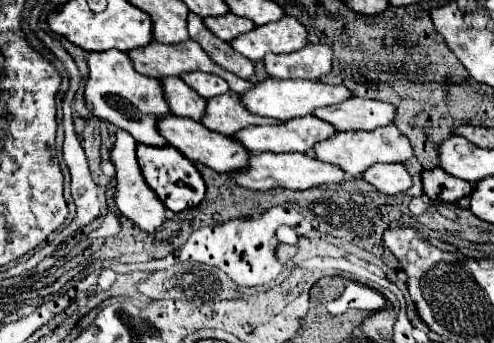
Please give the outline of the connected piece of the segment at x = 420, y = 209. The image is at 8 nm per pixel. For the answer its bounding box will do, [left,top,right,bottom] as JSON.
[408,195,430,215]

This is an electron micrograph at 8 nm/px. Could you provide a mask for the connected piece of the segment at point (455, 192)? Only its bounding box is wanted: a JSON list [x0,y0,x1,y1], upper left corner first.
[422,167,472,203]

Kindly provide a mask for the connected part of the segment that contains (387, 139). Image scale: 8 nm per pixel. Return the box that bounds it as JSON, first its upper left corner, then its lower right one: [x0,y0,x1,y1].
[314,125,412,177]

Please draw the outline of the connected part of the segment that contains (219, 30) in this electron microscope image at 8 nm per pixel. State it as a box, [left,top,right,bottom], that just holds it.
[204,13,254,41]

